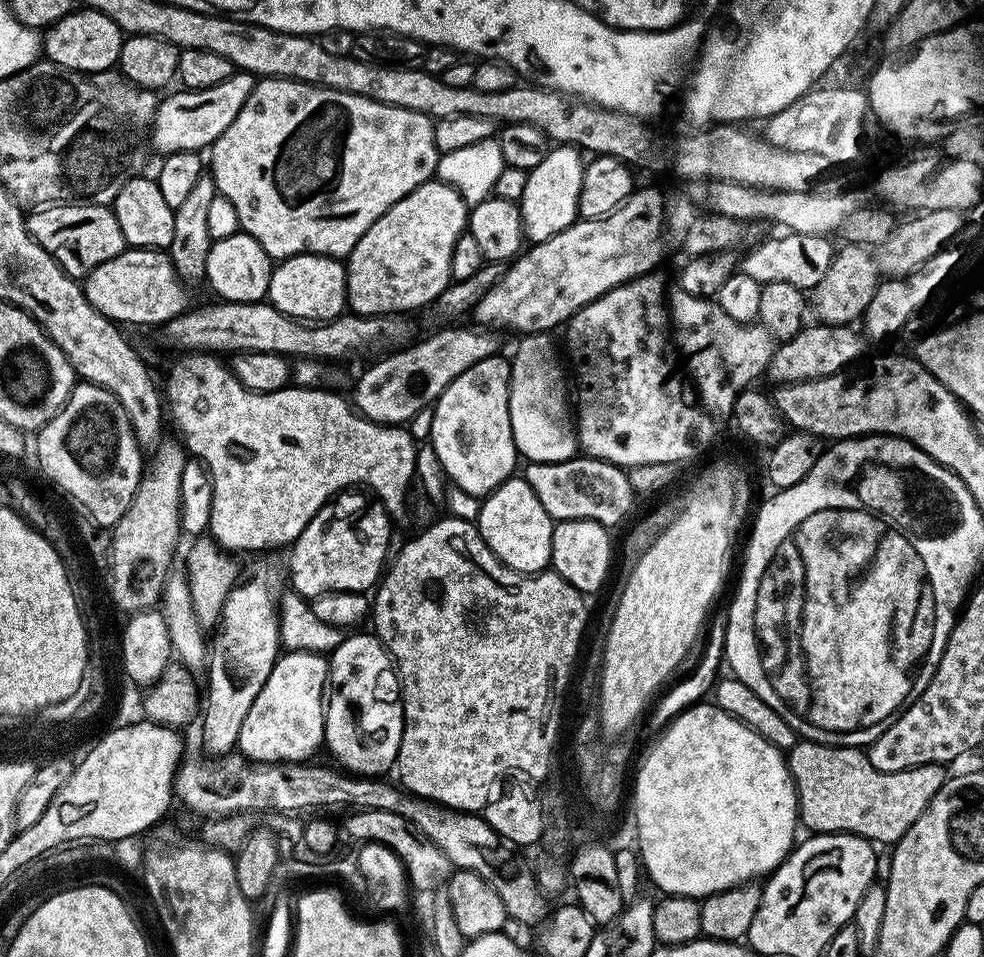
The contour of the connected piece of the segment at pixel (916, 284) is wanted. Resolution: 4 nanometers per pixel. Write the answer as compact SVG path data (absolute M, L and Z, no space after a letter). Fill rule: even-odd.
M954 247L941 249L920 268L904 276L893 275L891 278L881 279L880 285L874 290L874 298L870 298L870 306L866 306L862 317L862 332L869 341L884 340L887 336L894 335L907 320L909 323L916 313L939 293L936 291L947 282L948 275L960 264L960 252Z

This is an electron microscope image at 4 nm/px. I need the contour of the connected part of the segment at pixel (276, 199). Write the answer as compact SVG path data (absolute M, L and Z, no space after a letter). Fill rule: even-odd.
M264 78L257 83L246 98L242 110L238 110L238 118L226 126L226 130L210 146L212 152L212 168L210 174L216 183L216 191L221 196L230 198L234 211L238 213L240 231L254 238L262 250L271 256L273 261L287 260L289 256L330 256L333 258L347 258L354 250L356 243L390 210L390 206L397 204L406 194L410 194L418 186L422 186L436 174L436 164L440 160L441 152L434 142L434 121L431 116L418 114L414 110L402 110L394 106L386 106L382 102L374 102L370 98L362 98L354 94L346 94L329 88L319 88L313 84L306 84L302 80L278 80Z

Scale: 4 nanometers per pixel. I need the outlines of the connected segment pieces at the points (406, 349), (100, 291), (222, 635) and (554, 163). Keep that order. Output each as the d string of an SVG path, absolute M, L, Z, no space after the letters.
M444 326L441 332L436 332L433 336L428 336L425 340L417 339L415 342L409 343L407 346L401 347L399 350L389 351L384 354L377 364L372 364L360 376L360 381L351 389L351 403L354 405L355 411L361 416L365 416L368 420L373 420L375 424L391 424L393 426L404 426L412 420L420 411L431 409L435 405L436 399L446 390L446 386L450 386L450 382L454 382L454 378L458 378L458 374L466 374L466 370L470 370L470 366L474 366L478 362L482 362L486 358L497 355L500 349L499 331L493 330L488 326L476 326L472 328L452 328L456 326Z
M129 247L114 258L95 267L82 284L87 300L108 320L127 324L162 326L190 306L188 294L173 268L167 251L153 248Z
M256 572L248 581L237 583L232 593L226 598L224 609L220 611L220 622L214 629L214 635L210 640L210 655L206 661L206 673L208 672L208 688L206 684L206 703L202 708L202 721L204 720L204 748L209 757L224 756L233 751L238 745L238 734L242 734L242 721L246 714L250 714L250 706L254 706L254 698L258 698L258 690L266 686L266 678L270 678L270 670L276 664L276 657L281 655L282 645L280 642L280 618L278 615L278 603L282 594L282 588L276 585L276 576L272 572Z
M552 146L545 151L544 157L541 158L541 161L528 172L528 177L524 183L524 189L520 191L518 207L520 210L520 227L523 228L525 237L527 237L532 244L541 244L546 238L550 238L554 234L566 230L571 224L576 223L578 219L578 194L580 193L580 187L582 186L582 174L584 173L585 165L585 161L583 159L580 160L580 156L582 157L581 149L573 148L571 146Z

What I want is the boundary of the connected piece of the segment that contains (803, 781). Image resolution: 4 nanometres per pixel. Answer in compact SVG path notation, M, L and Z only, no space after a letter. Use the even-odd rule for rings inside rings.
M801 739L786 756L788 772L796 785L798 820L812 834L822 832L851 832L877 845L895 845L918 822L918 818L930 806L934 794L942 790L946 779L946 768L942 764L923 764L897 772L874 770L867 751L859 748L838 748L835 744L819 744L813 740Z

